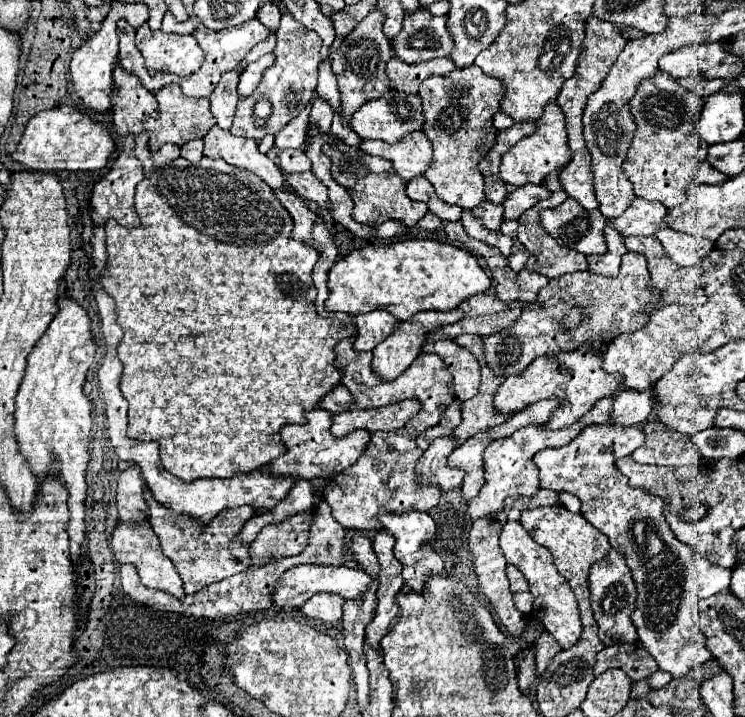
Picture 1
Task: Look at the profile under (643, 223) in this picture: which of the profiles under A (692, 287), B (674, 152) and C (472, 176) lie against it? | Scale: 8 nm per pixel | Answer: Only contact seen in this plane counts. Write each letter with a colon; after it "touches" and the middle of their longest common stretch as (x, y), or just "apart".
A: touches (640, 235)
B: touches (654, 200)
C: apart

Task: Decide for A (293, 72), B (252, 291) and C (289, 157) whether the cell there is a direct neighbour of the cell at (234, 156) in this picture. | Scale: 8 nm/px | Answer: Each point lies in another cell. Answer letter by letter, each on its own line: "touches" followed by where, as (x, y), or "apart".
A: touches (243, 136)
B: touches (242, 168)
C: touches (279, 169)

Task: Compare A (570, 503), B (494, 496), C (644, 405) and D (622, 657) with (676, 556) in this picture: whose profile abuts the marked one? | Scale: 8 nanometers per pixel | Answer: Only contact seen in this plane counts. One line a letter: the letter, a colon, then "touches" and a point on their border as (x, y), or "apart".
A: touches (574, 495)
B: touches (560, 446)
C: touches (624, 426)
D: touches (649, 654)

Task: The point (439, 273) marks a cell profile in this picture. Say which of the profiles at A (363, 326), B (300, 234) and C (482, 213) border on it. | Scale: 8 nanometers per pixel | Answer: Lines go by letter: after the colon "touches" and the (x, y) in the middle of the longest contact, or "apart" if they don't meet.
A: touches (379, 309)
B: touches (327, 279)
C: apart

